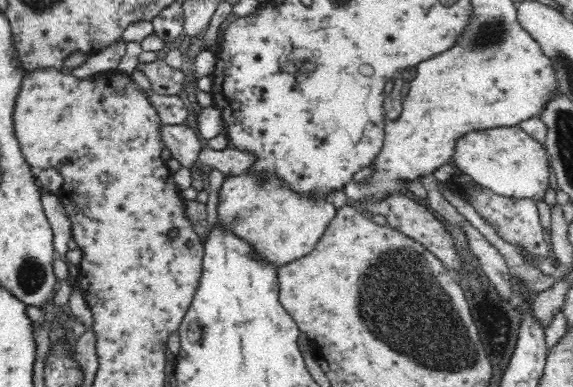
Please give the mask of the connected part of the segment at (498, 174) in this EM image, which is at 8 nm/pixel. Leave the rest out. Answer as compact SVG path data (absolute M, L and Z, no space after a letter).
M514 126L511 129L482 130L460 137L453 159L456 166L481 188L501 197L537 203L544 200L554 179L548 156L544 144L534 140L521 127Z

